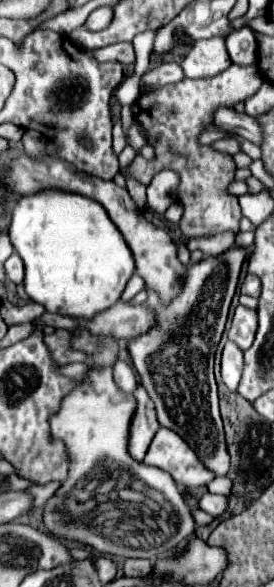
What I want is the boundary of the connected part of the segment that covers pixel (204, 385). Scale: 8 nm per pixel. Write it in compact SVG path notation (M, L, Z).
M231 247L221 255L205 255L201 261L189 263L179 293L169 303L163 303L159 293L147 287L145 305L153 311L153 327L127 341L141 385L155 403L157 421L183 437L201 457L203 465L213 469L217 477L227 473L229 453L225 449L223 423L219 417L213 359L245 257L247 249Z

